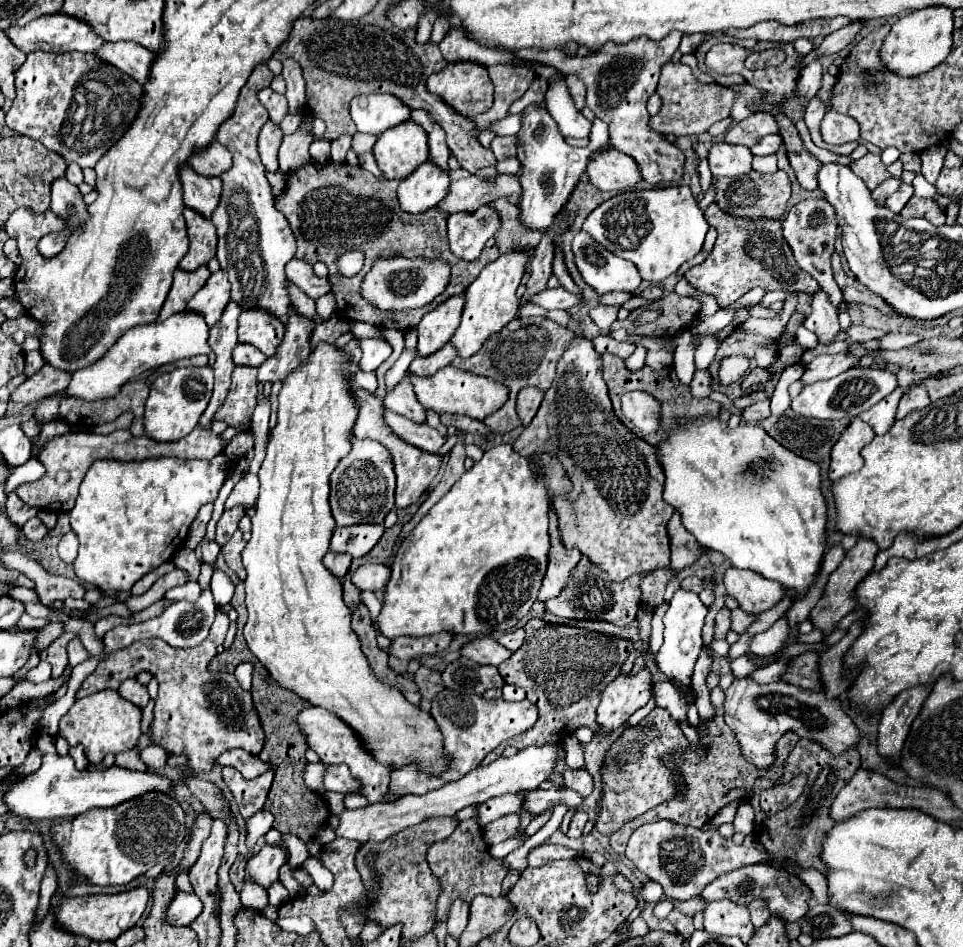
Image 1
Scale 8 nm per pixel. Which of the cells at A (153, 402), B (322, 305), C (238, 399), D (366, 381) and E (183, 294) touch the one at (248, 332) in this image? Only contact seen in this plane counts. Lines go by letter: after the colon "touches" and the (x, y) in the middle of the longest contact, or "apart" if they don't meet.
A: apart
B: apart
C: apart
D: apart
E: apart

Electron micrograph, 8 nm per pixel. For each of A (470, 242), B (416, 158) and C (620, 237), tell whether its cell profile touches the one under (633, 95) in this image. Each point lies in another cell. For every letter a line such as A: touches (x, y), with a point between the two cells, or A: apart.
A: apart
B: apart
C: touches (667, 184)

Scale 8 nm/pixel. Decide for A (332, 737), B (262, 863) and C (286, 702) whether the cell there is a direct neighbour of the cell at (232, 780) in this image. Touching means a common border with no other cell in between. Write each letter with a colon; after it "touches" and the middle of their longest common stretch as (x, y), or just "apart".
A: apart
B: apart
C: touches (269, 789)

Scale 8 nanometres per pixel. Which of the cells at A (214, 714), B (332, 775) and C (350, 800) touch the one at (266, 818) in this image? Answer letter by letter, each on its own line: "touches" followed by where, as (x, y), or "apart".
A: apart
B: apart
C: apart

